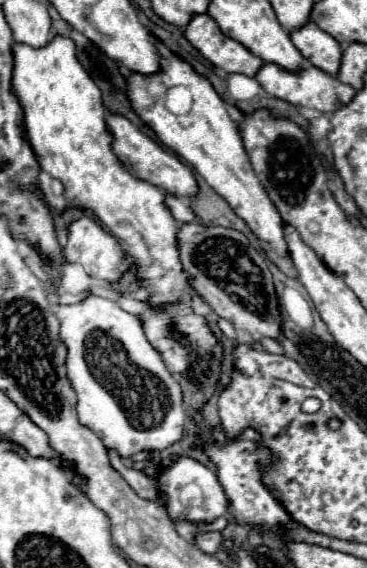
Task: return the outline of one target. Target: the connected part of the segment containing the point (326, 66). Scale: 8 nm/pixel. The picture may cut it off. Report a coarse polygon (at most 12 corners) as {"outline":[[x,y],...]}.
{"outline":[[313,21],[291,41],[315,67],[337,75],[341,45]]}

